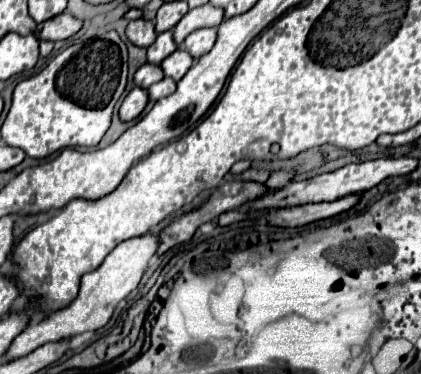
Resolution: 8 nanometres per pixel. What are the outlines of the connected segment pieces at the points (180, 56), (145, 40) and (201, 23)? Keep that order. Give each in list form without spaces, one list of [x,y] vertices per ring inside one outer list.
[[[178,48],[176,52],[172,52],[168,58],[162,60],[162,70],[164,70],[164,76],[170,76],[172,80],[180,80],[192,66],[194,58],[184,50],[184,48]]]
[[[132,20],[126,28],[126,36],[134,46],[142,46],[148,48],[154,40],[156,40],[156,32],[154,32],[154,24],[148,20]]]
[[[204,4],[204,6],[198,6],[194,10],[190,10],[176,26],[174,26],[174,40],[176,44],[182,44],[184,38],[198,30],[198,28],[206,28],[206,26],[218,26],[224,18],[224,10],[222,8],[216,8],[212,4]]]

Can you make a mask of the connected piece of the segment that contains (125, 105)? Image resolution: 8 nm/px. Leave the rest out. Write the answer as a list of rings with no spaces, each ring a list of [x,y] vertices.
[[[134,86],[120,106],[120,118],[124,122],[130,122],[130,120],[138,118],[140,112],[146,108],[146,104],[148,104],[148,90]]]

